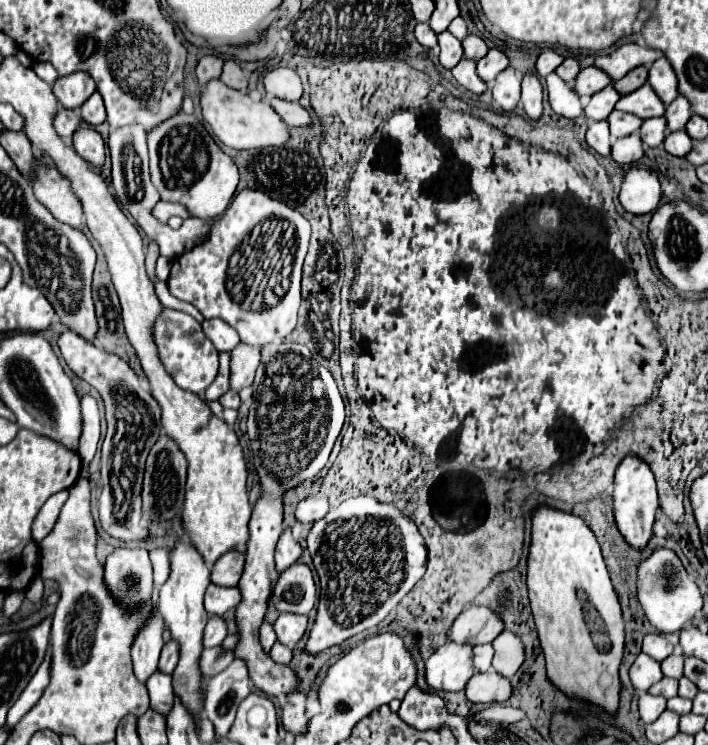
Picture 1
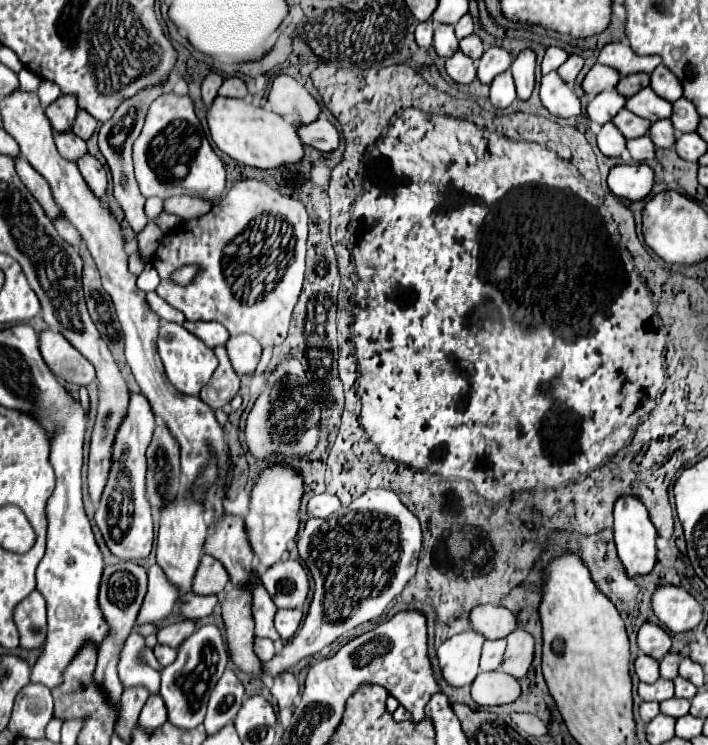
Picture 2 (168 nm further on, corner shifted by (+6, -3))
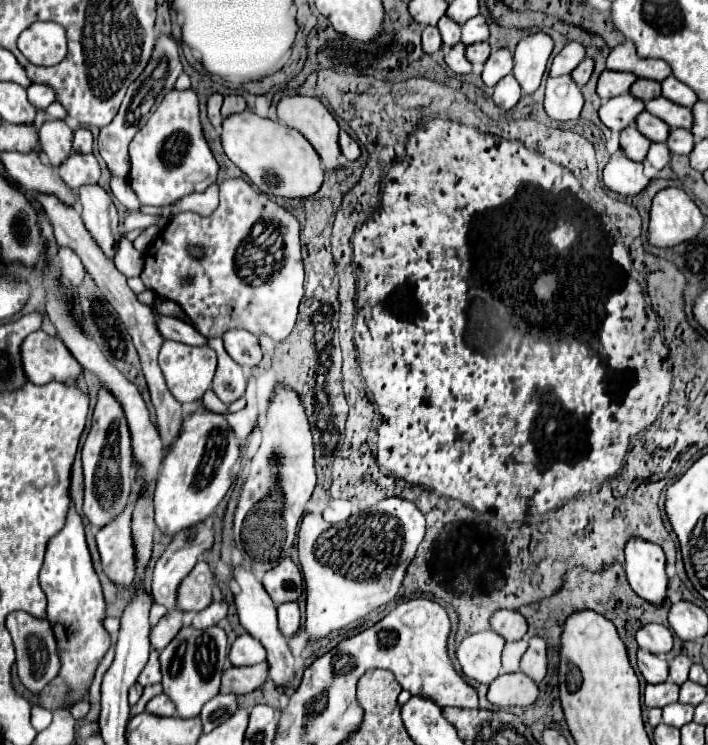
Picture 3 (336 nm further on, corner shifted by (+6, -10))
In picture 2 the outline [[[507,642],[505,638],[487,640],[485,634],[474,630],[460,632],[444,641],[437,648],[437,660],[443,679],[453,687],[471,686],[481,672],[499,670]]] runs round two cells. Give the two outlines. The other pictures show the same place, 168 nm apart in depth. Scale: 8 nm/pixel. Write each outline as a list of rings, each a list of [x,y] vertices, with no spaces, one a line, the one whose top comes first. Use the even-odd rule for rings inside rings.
[[[474,630],[460,632],[437,648],[437,660],[443,679],[453,687],[471,686],[481,673],[482,648],[485,634]]]
[[[505,638],[485,641],[479,664],[481,672],[499,670],[506,647]]]

